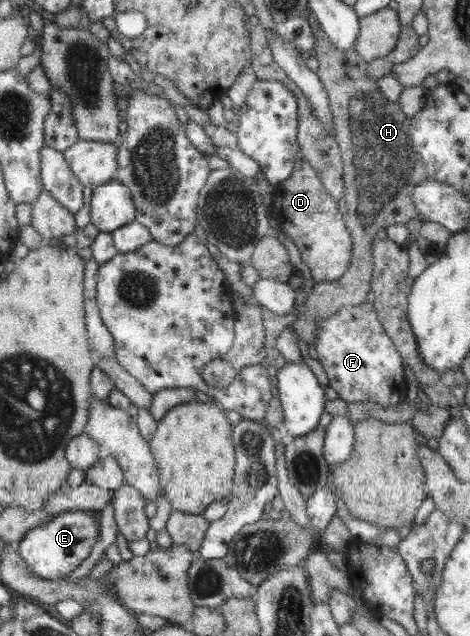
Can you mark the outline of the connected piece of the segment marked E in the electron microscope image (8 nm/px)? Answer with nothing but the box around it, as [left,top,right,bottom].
[17,511,99,579]

